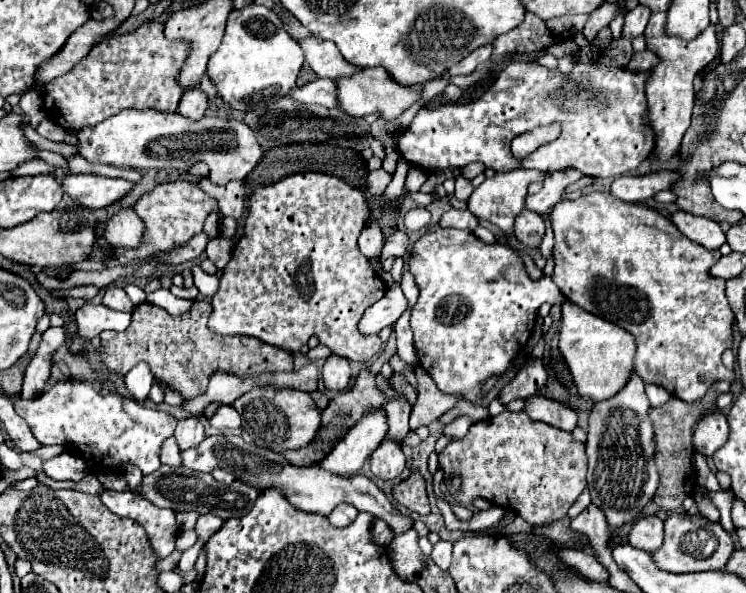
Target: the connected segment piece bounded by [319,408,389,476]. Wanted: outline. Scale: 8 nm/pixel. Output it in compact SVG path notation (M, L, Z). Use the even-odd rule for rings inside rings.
M373 408L345 434L345 438L341 438L319 466L339 476L357 474L369 454L385 440L387 428L385 408Z

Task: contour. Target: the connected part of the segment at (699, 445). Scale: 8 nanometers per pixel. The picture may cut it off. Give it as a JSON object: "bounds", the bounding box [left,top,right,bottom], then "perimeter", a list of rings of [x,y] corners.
{"bounds":[693,412,729,458],"perimeter":[[[723,412],[707,414],[695,426],[695,434],[693,434],[695,452],[703,454],[705,458],[713,456],[725,444],[727,434],[729,434],[729,426],[725,414]]]}

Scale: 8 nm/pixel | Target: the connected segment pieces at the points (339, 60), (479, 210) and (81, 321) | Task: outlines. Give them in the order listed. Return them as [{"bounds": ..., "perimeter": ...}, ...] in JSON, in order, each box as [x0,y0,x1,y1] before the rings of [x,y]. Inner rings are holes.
[{"bounds":[297,36,357,78],"perimeter":[[[307,36],[297,40],[301,50],[305,52],[305,62],[321,76],[321,78],[339,78],[357,72],[357,66],[345,62],[341,52],[337,50],[335,42],[323,40],[317,36]]]},{"bounds":[469,170,545,238],"perimeter":[[[513,170],[513,172],[505,172],[505,174],[495,174],[493,178],[487,178],[479,188],[475,188],[475,192],[469,198],[469,210],[477,216],[477,218],[485,218],[493,224],[497,224],[507,238],[513,238],[513,224],[515,224],[515,216],[525,208],[525,198],[527,198],[527,186],[531,182],[543,182],[545,174],[541,174],[539,170]]]},{"bounds":[75,304,131,342],"perimeter":[[[85,304],[75,312],[75,322],[79,330],[77,342],[81,342],[99,336],[103,330],[123,332],[131,322],[131,314],[105,308],[103,304]]]}]

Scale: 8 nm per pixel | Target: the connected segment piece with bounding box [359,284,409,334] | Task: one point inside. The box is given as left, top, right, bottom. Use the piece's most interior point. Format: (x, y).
(390, 308)

